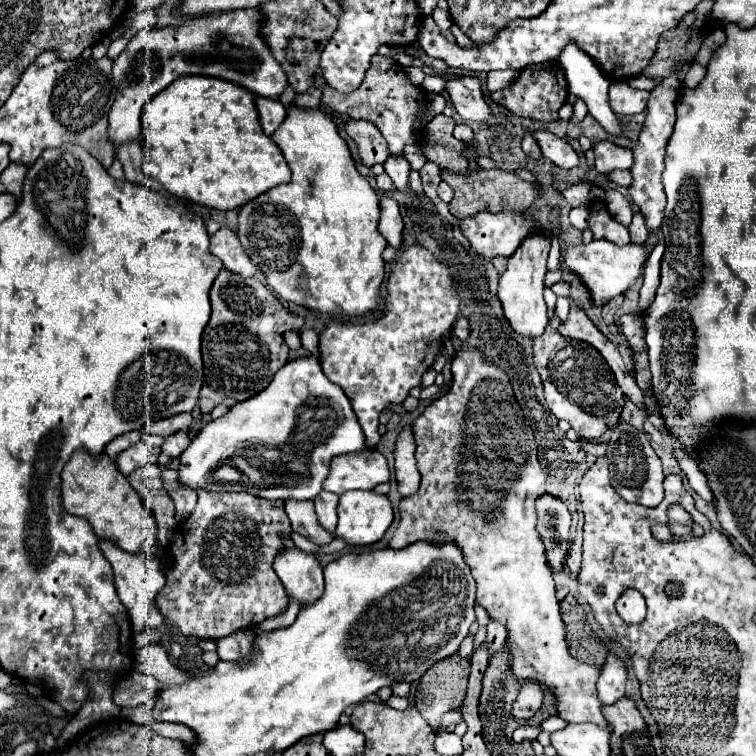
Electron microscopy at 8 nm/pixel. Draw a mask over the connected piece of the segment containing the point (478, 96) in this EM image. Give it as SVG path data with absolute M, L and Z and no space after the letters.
M462 76L456 88L454 88L454 80L450 80L446 84L448 96L456 108L456 112L460 114L460 118L470 120L470 122L488 122L492 120L492 110L488 108L484 94L482 94L482 82L478 76Z

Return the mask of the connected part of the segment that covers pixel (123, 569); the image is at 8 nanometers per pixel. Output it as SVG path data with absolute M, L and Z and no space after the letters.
M100 540L100 548L106 556L106 560L112 564L114 570L114 578L116 578L116 592L118 598L122 600L122 604L128 608L130 612L130 620L132 620L132 628L136 634L144 632L146 628L160 628L162 630L162 642L172 640L170 630L166 628L164 616L162 612L156 608L156 596L158 592L164 588L166 584L166 576L164 570L158 564L158 546L146 546L142 550L142 554L130 554L130 552L122 552L120 548L116 548L112 542L108 540Z

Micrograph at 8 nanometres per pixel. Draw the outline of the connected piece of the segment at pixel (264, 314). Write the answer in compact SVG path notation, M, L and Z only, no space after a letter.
M220 270L210 290L212 316L202 336L204 384L200 390L200 410L208 414L216 404L238 404L268 386L274 372L288 362L288 346L282 340L286 330L300 330L304 316L290 312L256 278Z

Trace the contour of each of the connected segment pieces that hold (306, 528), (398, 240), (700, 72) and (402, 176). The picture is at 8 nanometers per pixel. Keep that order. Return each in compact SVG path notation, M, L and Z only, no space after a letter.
M288 500L284 502L284 508L288 512L288 518L292 522L292 528L296 532L300 532L302 536L306 536L308 540L312 540L314 544L330 544L334 540L334 536L330 536L330 532L326 532L326 528L320 526L320 522L316 520L316 512L314 512L314 502L312 500Z
M382 198L380 200L382 216L378 222L378 230L382 236L388 240L388 244L396 250L402 248L402 230L404 230L404 220L400 216L400 206L394 198Z
M696 60L691 64L689 71L684 77L684 86L695 88L706 74L706 68L701 66Z
M388 156L388 160L384 162L386 174L392 178L394 186L398 190L406 190L408 188L408 176L410 176L410 162L406 158L398 158L398 156Z

